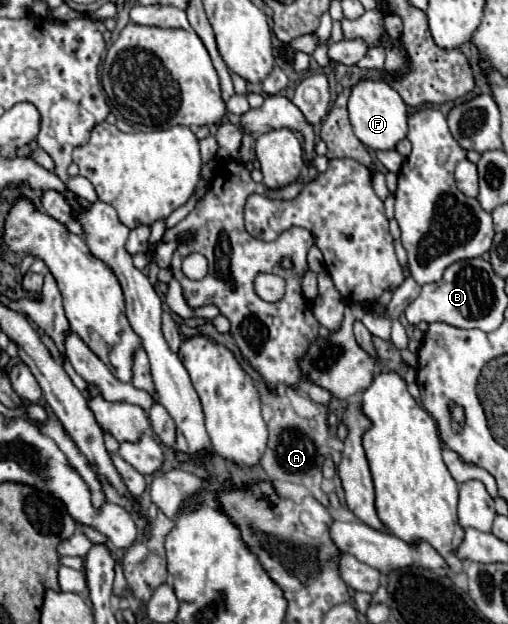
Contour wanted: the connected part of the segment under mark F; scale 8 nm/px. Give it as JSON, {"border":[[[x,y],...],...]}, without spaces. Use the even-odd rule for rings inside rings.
{"border":[[[362,79],[352,87],[352,95],[348,99],[350,123],[354,127],[354,135],[372,151],[396,151],[398,141],[406,139],[408,133],[408,107],[402,97],[382,79]]]}

